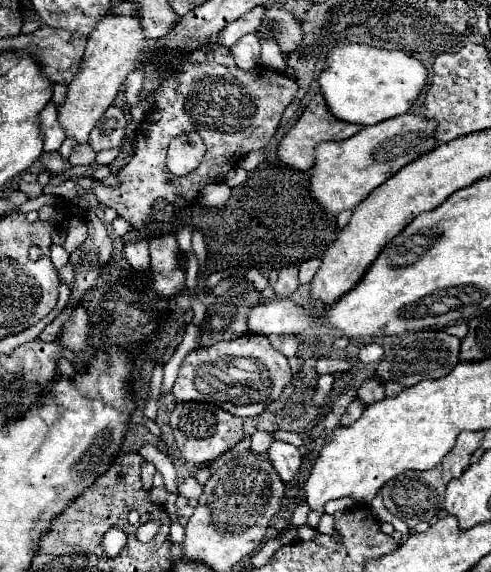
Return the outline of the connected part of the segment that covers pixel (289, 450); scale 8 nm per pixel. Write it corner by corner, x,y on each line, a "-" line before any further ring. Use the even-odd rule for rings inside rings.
273,442
269,448
269,460
277,468
283,482
291,482
297,470
301,468
301,454
299,448
287,444
287,442

